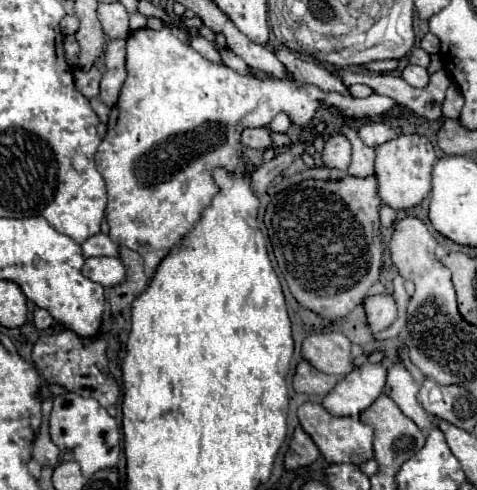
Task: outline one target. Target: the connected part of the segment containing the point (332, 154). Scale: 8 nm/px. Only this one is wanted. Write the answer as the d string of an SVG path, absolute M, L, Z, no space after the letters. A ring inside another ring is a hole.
M332 135L328 137L326 145L324 145L324 165L330 169L346 169L350 165L350 153L352 153L352 145L344 135Z

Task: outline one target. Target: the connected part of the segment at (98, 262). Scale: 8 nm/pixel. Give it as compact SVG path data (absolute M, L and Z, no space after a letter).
M90 257L84 263L84 275L102 287L114 287L124 281L126 265L118 257Z

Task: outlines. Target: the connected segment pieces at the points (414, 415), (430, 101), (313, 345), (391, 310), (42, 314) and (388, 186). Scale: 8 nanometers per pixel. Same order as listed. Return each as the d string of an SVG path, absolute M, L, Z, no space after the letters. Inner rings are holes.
M400 359L388 369L384 393L394 399L394 403L400 407L400 411L406 417L410 417L422 431L426 431L432 427L434 419L418 403L418 399L416 399L418 387L420 385L414 381L414 377L408 373L408 369L402 365Z
M336 71L344 83L364 83L372 87L380 95L392 97L396 103L408 107L416 115L428 119L428 121L438 121L442 117L442 103L446 89L450 85L450 77L446 71L438 71L430 77L430 83L426 87L412 87L408 85L402 77L394 77L388 73L352 73L352 71Z
M340 331L316 333L304 339L302 355L318 371L346 377L356 365L352 357L352 343Z
M374 295L364 299L364 313L366 313L366 325L372 333L378 333L386 327L390 327L398 315L398 307L392 295Z
M36 309L34 311L34 325L38 329L48 329L52 323L54 323L54 319L52 319L52 315L46 309Z
M400 135L376 147L376 179L378 195L392 209L410 209L430 193L432 165L436 163L434 147L426 137Z

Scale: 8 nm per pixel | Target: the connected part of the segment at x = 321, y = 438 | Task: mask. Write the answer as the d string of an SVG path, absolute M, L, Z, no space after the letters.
M304 403L298 409L298 419L300 419L302 429L314 439L314 443L318 445L320 453L324 455L324 459L328 463L354 463L354 465L362 465L362 463L366 463L366 461L370 461L374 457L374 451L372 451L374 429L370 425L364 425L360 419L354 419L354 417L334 417L322 405L314 405L314 403Z

